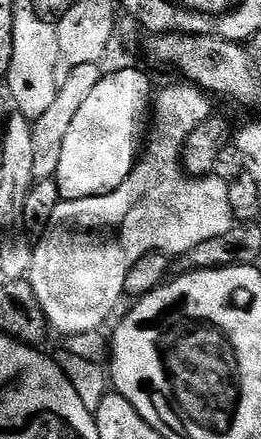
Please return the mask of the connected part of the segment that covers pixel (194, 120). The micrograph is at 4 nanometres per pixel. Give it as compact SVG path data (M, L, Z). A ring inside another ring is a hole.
M191 83L179 84L183 85L171 85L168 89L161 90L160 93L158 90L157 96L153 101L153 120L149 125L149 136L146 138L145 148L142 150L139 160L135 162L135 170L127 176L125 183L121 183L121 187L117 187L112 193L106 193L100 197L77 199L76 201L60 200L57 211L53 211L53 219L49 219L49 227L45 227L45 231L38 234L36 241L39 242L34 242L31 250L31 269L27 273L26 280L31 282L35 302L47 318L48 326L54 332L56 329L59 333L91 333L94 329L101 328L103 320L114 311L115 304L121 299L124 300L125 294L123 288L125 287L125 275L129 275L130 269L133 268L133 263L137 263L137 259L141 259L141 255L149 255L150 253L166 253L168 255L184 254L199 243L203 243L207 239L214 239L217 236L225 235L233 228L233 218L231 208L229 207L228 182L222 181L220 177L214 175L189 177L183 172L181 158L185 139L189 139L189 135L193 135L196 127L212 116L213 109L211 109L210 103L206 101L208 98L205 96L204 90Z

